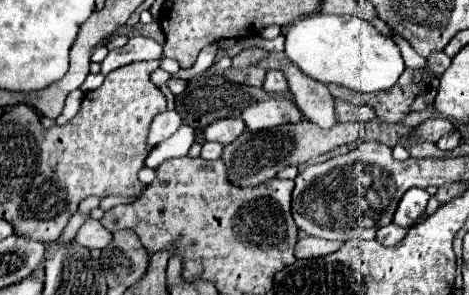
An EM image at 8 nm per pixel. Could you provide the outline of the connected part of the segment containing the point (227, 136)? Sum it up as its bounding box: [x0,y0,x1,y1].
[205,117,245,145]

